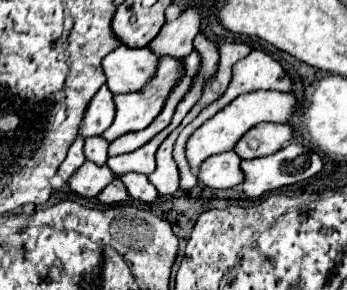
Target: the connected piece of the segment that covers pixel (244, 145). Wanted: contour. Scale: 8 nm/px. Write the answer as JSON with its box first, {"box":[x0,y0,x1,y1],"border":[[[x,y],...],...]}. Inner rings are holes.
{"box":[235,124,293,160],"border":[[[257,124],[235,144],[235,152],[241,160],[273,154],[287,146],[293,138],[293,130],[287,124]]]}

